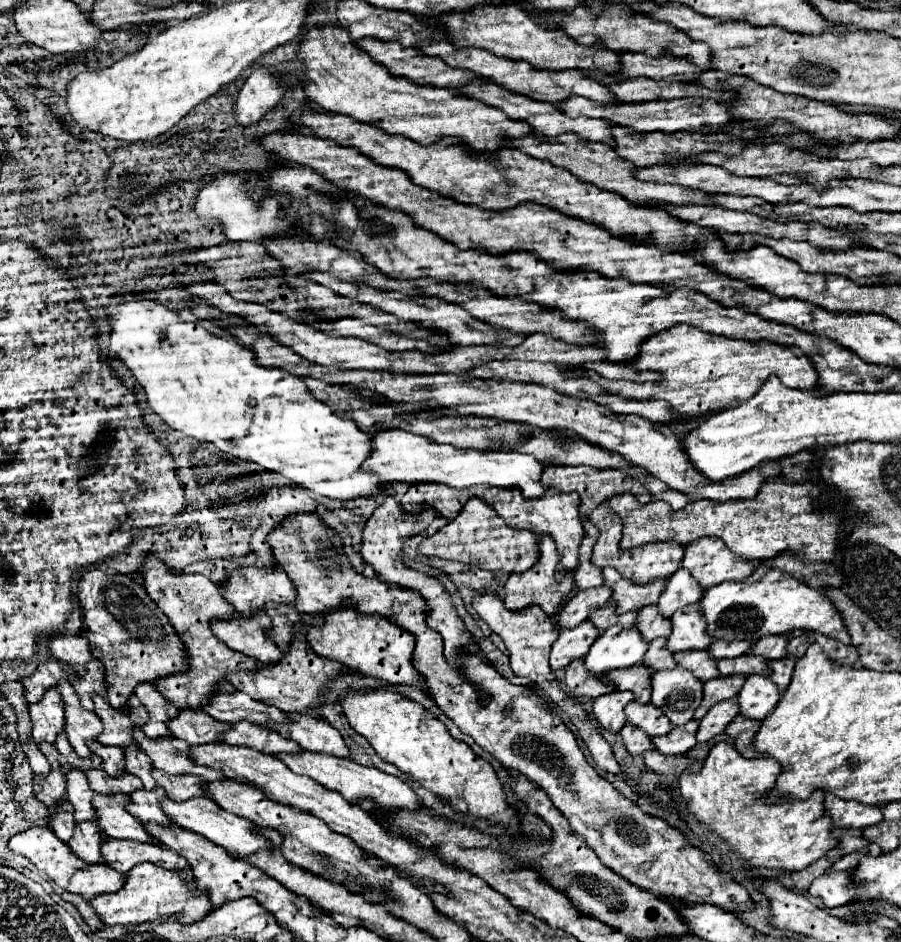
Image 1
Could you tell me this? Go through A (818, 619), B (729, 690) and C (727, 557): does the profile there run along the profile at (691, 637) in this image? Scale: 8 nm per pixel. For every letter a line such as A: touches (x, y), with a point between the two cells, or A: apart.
A: touches (706, 622)
B: apart
C: apart

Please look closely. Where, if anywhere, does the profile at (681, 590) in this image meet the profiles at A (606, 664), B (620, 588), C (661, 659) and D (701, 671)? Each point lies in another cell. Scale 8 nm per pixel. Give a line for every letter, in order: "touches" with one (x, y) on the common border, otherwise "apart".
A: apart
B: touches (662, 592)
C: apart
D: apart

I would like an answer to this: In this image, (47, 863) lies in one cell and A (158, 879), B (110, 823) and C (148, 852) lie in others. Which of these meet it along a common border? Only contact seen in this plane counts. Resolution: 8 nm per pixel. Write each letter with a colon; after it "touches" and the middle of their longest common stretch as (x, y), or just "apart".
A: touches (112, 892)
B: apart
C: touches (114, 869)

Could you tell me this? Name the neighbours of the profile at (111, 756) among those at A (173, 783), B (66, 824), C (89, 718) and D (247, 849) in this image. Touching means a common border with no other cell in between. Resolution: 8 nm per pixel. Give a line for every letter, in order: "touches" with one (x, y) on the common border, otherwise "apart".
A: apart
B: apart
C: touches (87, 745)
D: apart

